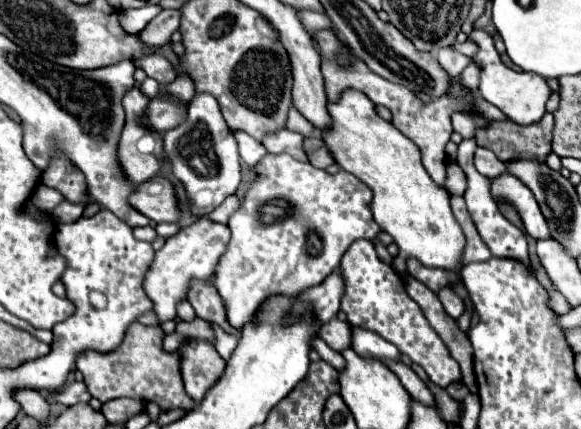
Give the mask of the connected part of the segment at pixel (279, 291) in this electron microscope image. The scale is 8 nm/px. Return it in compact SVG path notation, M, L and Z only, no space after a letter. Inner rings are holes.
M266 154L252 172L254 180L238 212L234 212L228 222L232 232L230 244L214 272L214 286L224 302L226 320L238 334L244 326L256 324L256 314L264 300L272 296L294 298L320 284L338 268L340 258L356 240L370 240L379 257L392 264L392 256L378 238L382 228L372 220L368 208L372 190L356 176L344 170L328 174L284 154ZM274 200L288 204L286 216L274 224L264 224L260 208Z

